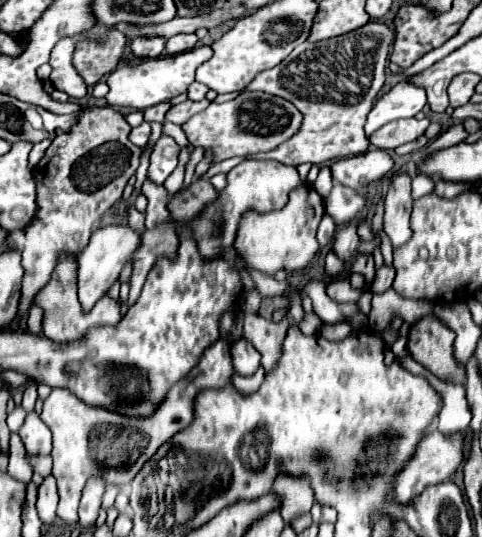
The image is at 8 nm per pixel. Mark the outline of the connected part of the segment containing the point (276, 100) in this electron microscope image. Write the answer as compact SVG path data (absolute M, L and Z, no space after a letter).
M243 92L235 100L217 104L211 102L203 112L195 114L181 128L189 136L193 146L211 150L211 164L217 164L233 156L249 156L257 152L269 152L289 140L301 126L299 110L285 98L265 92Z

